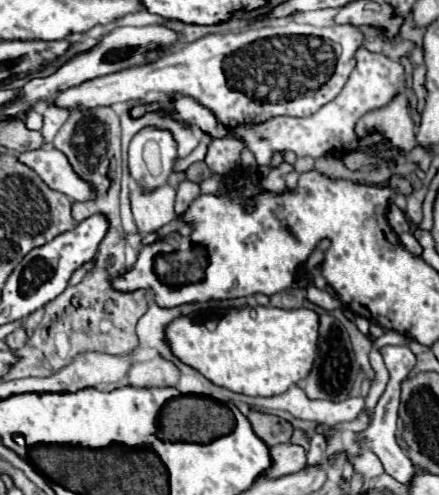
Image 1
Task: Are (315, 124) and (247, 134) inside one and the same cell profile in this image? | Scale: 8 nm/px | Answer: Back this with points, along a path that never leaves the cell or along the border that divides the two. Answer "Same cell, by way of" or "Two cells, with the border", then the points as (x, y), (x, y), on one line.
Same cell, by way of (309, 141), (255, 134)

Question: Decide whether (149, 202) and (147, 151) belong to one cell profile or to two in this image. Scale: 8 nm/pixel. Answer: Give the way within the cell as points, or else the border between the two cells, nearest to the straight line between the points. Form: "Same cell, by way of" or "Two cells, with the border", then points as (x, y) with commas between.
Two cells, with the border (133, 185), (142, 188), (142, 191), (144, 193), (151, 193), (154, 192), (156, 189), (162, 188), (162, 185), (168, 183)

